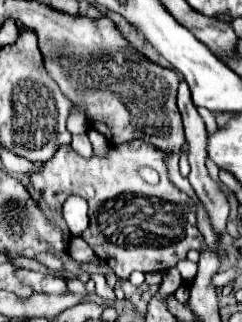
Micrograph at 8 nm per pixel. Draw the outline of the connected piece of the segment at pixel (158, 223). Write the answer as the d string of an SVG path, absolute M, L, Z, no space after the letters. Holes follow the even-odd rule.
M134 140L126 142L122 146L108 146L106 156L94 154L92 158L82 158L78 152L74 152L72 146L60 146L58 152L50 162L44 162L42 170L28 174L32 188L42 196L42 200L50 206L52 212L62 210L62 202L70 194L78 194L86 198L90 206L90 226L80 236L92 246L98 258L102 258L118 278L128 278L134 270L140 272L164 272L168 268L174 268L180 260L186 258L188 250L200 250L202 248L202 236L196 228L196 216L194 216L194 202L182 194L168 178L166 178L166 166L164 156L160 150L150 146L148 142ZM138 166L152 166L160 174L160 182L156 186L146 184L138 174Z

